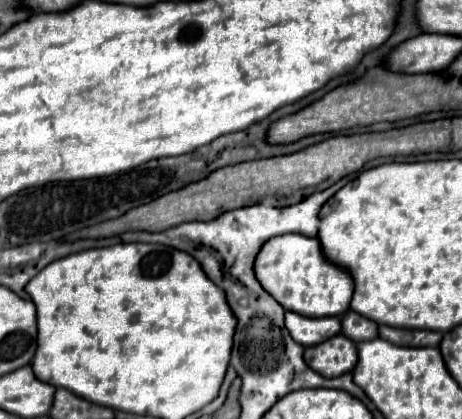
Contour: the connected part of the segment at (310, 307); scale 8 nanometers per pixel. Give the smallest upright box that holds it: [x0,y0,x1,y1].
[256,234,354,316]

